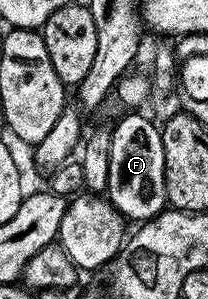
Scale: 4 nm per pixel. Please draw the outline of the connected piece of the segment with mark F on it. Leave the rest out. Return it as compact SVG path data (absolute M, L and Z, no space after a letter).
M128 113L120 124L112 127L110 145L110 177L106 198L125 220L147 221L165 210L168 194L164 188L164 150L160 127L152 124L144 113Z

